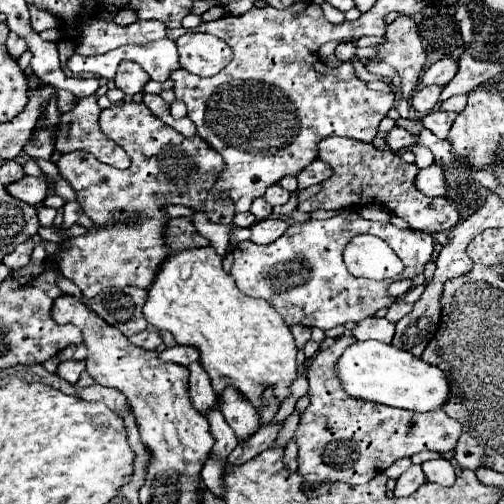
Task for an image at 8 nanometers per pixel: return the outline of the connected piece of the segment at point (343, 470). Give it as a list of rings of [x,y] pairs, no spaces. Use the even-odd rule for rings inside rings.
[[[353,336],[339,338],[333,346],[321,350],[307,368],[311,404],[301,414],[301,424],[295,432],[295,440],[299,444],[299,472],[307,476],[315,474],[319,466],[329,466],[337,470],[339,480],[349,484],[365,484],[401,458],[411,458],[423,450],[453,450],[459,436],[463,434],[463,428],[443,410],[417,414],[361,398],[351,398],[343,390],[335,372],[335,364],[343,350],[353,342]]]

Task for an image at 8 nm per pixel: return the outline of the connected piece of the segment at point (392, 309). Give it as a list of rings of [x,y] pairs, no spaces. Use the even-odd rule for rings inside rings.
[[[397,298],[391,306],[389,306],[389,312],[387,312],[387,316],[385,318],[389,318],[391,322],[399,322],[405,314],[409,314],[413,310],[413,304],[407,304],[407,302],[403,302],[401,298]]]

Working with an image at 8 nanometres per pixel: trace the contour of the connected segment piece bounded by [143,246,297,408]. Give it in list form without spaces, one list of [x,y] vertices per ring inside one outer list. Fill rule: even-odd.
[[[213,246],[173,252],[157,272],[153,286],[149,288],[149,298],[145,302],[143,314],[153,328],[169,330],[175,336],[177,344],[189,344],[201,352],[199,362],[211,376],[211,384],[217,396],[227,386],[233,386],[255,408],[263,408],[267,404],[263,402],[263,392],[271,386],[277,404],[281,404],[287,396],[291,396],[289,386],[297,378],[297,362],[295,362],[297,348],[289,326],[283,322],[283,316],[273,306],[269,306],[269,302],[249,298],[237,288],[233,276],[223,270],[221,256],[215,252]]]

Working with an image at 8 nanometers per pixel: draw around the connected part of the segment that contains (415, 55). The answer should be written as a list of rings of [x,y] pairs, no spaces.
[[[399,16],[389,28],[387,28],[387,34],[385,34],[387,42],[383,42],[379,46],[379,50],[375,48],[357,48],[355,56],[357,58],[381,58],[383,62],[391,64],[399,76],[401,76],[401,94],[411,100],[411,94],[417,86],[417,80],[419,80],[419,74],[423,72],[423,64],[425,64],[425,50],[423,50],[423,44],[421,44],[421,38],[417,34],[417,24],[411,16]]]

